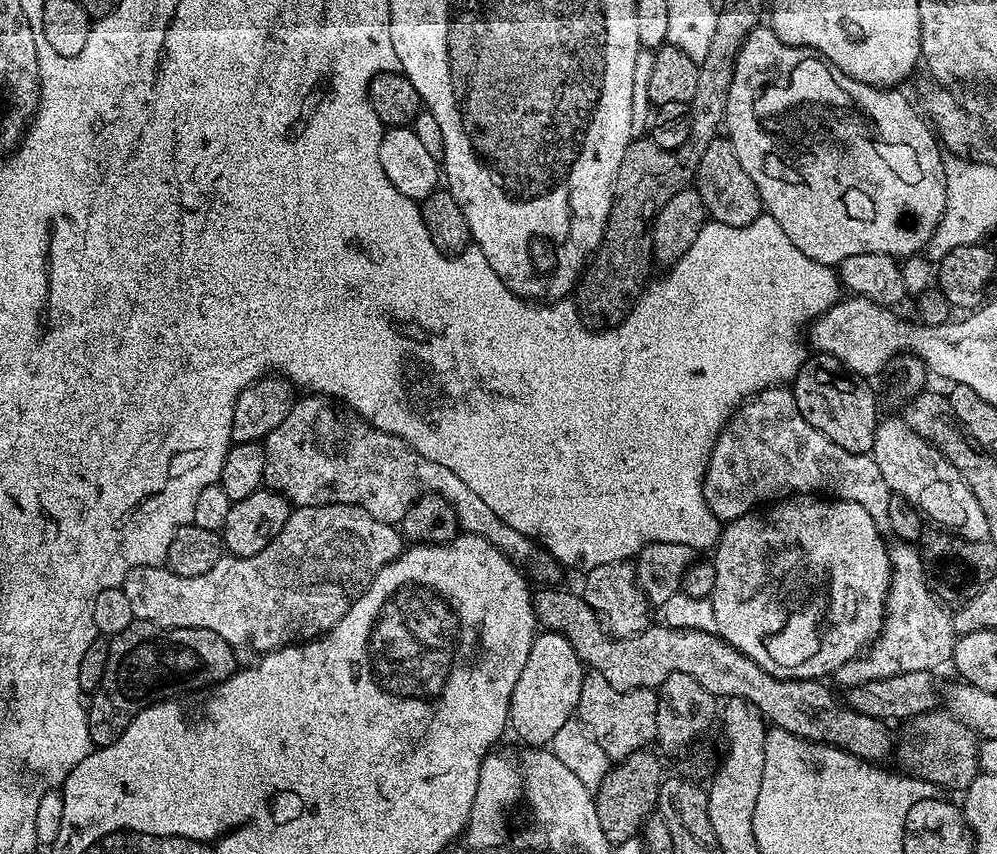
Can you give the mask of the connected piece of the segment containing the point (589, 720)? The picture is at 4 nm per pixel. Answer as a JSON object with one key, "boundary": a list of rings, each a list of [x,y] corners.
{"boundary":[[[588,670],[584,673],[582,694],[576,704],[575,715],[583,724],[584,729],[594,738],[594,742],[598,742],[598,746],[602,746],[602,750],[606,750],[609,761],[619,762],[627,758],[631,752],[641,751],[642,746],[651,745],[655,741],[656,698],[657,693],[653,689],[635,688],[623,692],[614,686],[610,686],[610,682],[606,682],[606,678],[602,678],[602,674]]]}

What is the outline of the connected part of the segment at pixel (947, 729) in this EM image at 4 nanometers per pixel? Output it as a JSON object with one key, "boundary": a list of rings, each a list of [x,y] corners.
{"boundary":[[[940,711],[925,712],[907,721],[904,744],[897,749],[896,756],[899,756],[900,764],[904,767],[901,769],[905,773],[915,776],[917,780],[928,780],[937,789],[953,788],[960,794],[981,771],[980,744],[976,733],[952,715],[951,711]]]}

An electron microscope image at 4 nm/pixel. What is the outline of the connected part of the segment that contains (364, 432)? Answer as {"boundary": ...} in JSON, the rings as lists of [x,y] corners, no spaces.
{"boundary":[[[319,394],[301,396],[304,397],[301,400],[299,397],[293,403],[290,414],[286,414],[286,418],[282,418],[282,423],[274,426],[274,430],[270,430],[270,434],[262,441],[266,454],[264,484],[271,491],[285,496],[289,505],[305,508],[319,504],[353,504],[366,510],[366,514],[378,518],[383,524],[396,526],[419,496],[433,492],[444,496],[446,502],[454,506],[461,533],[486,538],[486,542],[493,544],[499,552],[506,554],[513,562],[528,560],[533,555],[533,573],[531,572],[533,577],[534,575],[541,576],[544,582],[556,582],[559,578],[562,568],[558,561],[546,550],[536,552],[537,545],[533,537],[514,530],[514,526],[498,518],[498,514],[494,514],[494,510],[490,510],[490,506],[486,506],[486,502],[482,502],[482,498],[478,498],[478,494],[474,494],[474,490],[470,490],[470,486],[466,486],[466,482],[462,482],[462,478],[458,478],[454,470],[442,466],[442,462],[430,462],[430,458],[422,458],[422,454],[418,454],[406,441],[399,440],[397,436],[389,432],[378,430],[367,420],[357,416],[355,412],[337,406],[327,396]]]}

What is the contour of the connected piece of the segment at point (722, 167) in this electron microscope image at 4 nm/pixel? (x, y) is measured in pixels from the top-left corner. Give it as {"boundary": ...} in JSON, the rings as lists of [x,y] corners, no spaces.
{"boundary":[[[717,138],[708,143],[702,162],[698,162],[694,187],[700,193],[705,213],[717,224],[744,228],[762,215],[758,190],[754,182],[750,182],[746,170],[742,170],[734,146],[727,138]]]}

